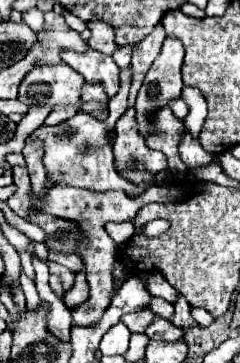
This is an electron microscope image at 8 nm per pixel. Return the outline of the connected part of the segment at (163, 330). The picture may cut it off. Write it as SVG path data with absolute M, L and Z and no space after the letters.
M156 316L154 322L148 326L146 330L150 340L164 340L164 342L176 342L176 340L184 340L184 330L176 328L174 324L170 324L168 320Z

